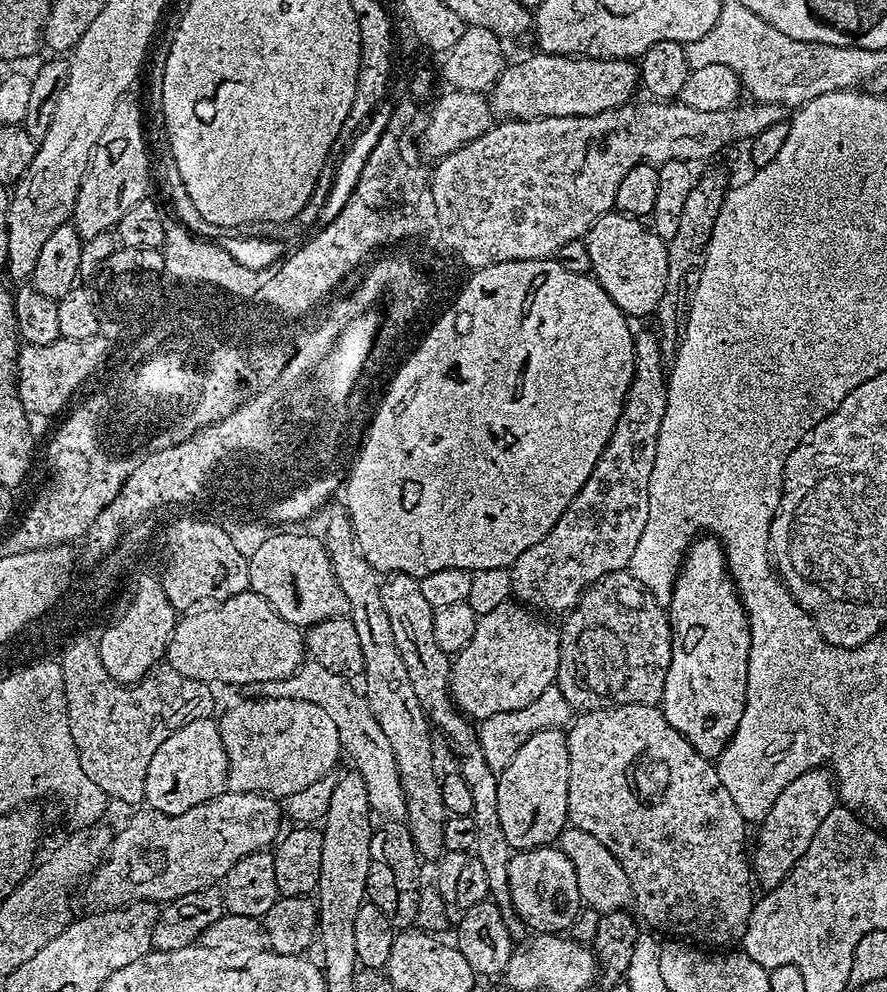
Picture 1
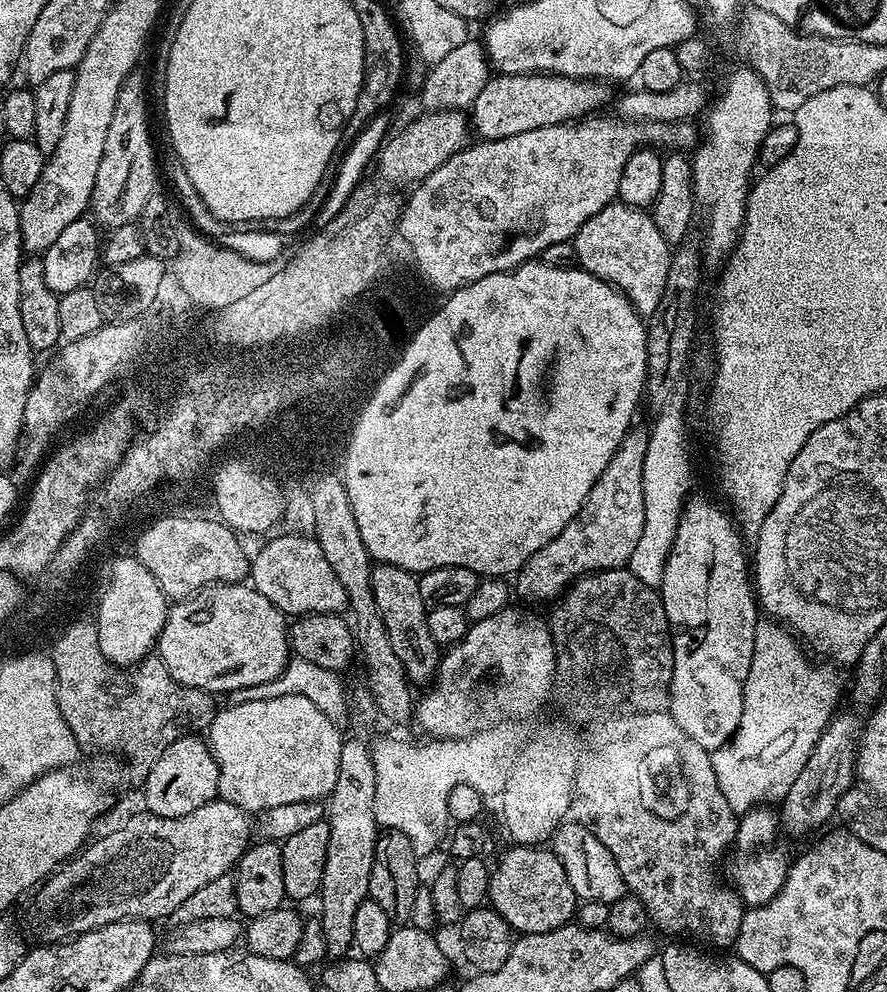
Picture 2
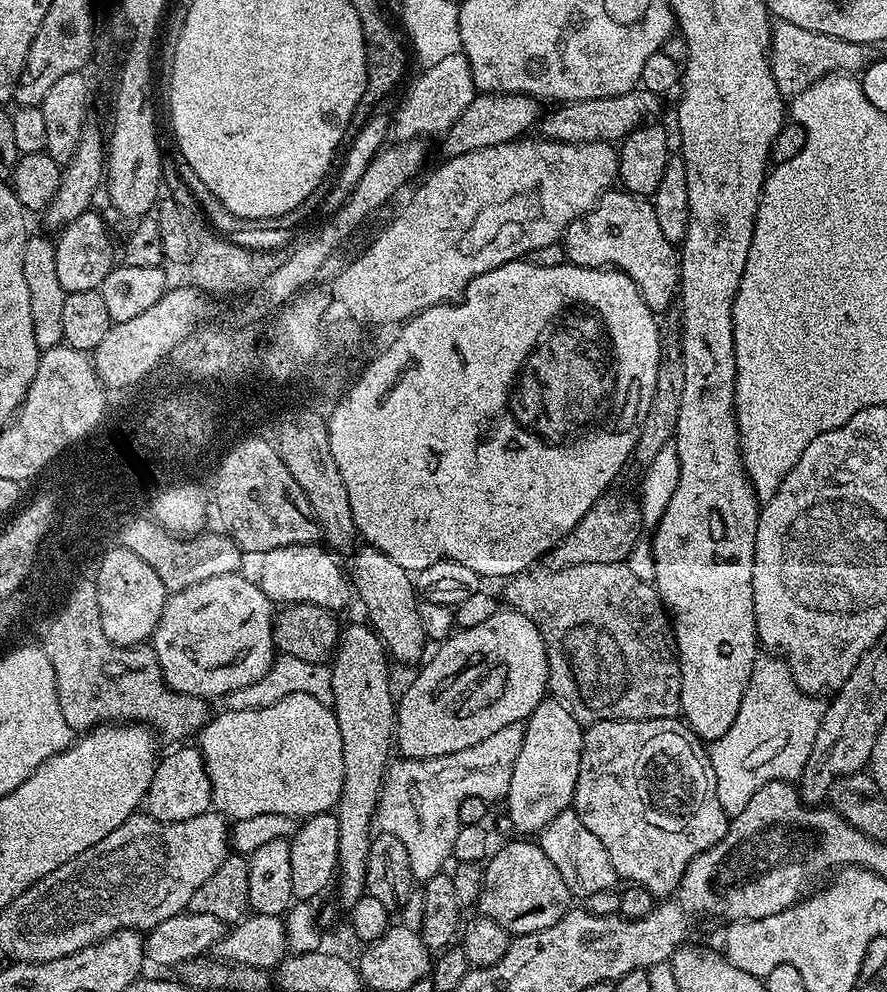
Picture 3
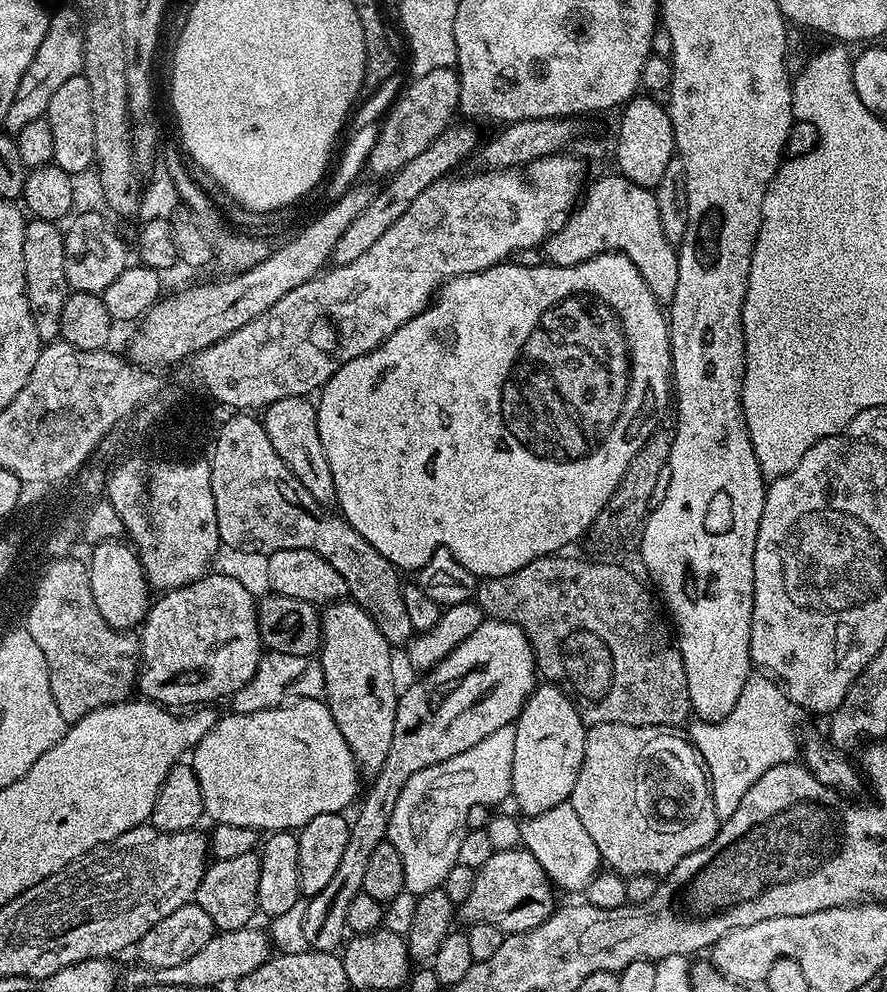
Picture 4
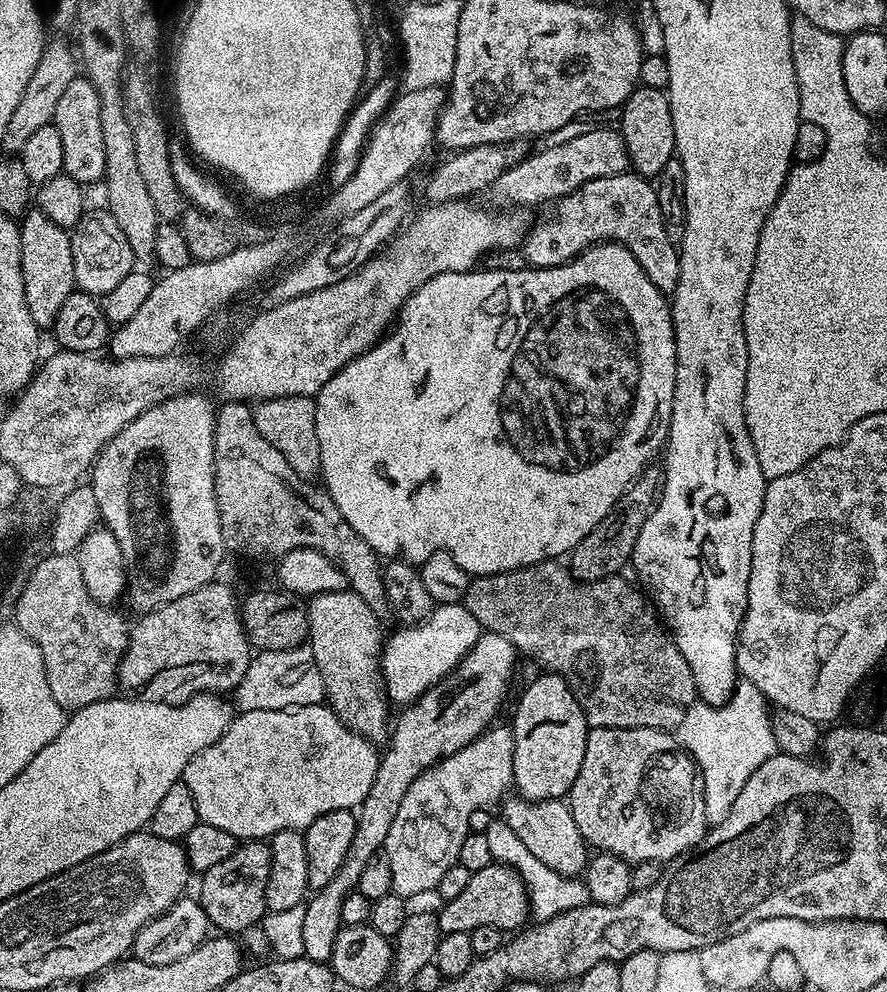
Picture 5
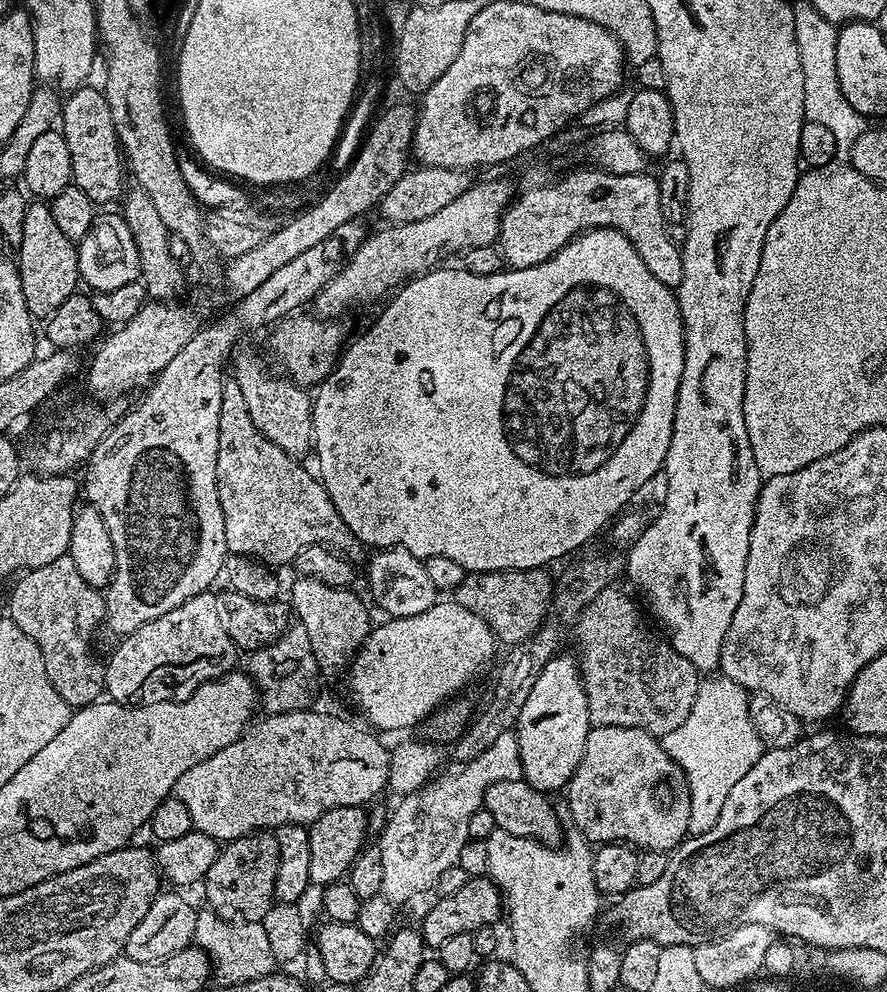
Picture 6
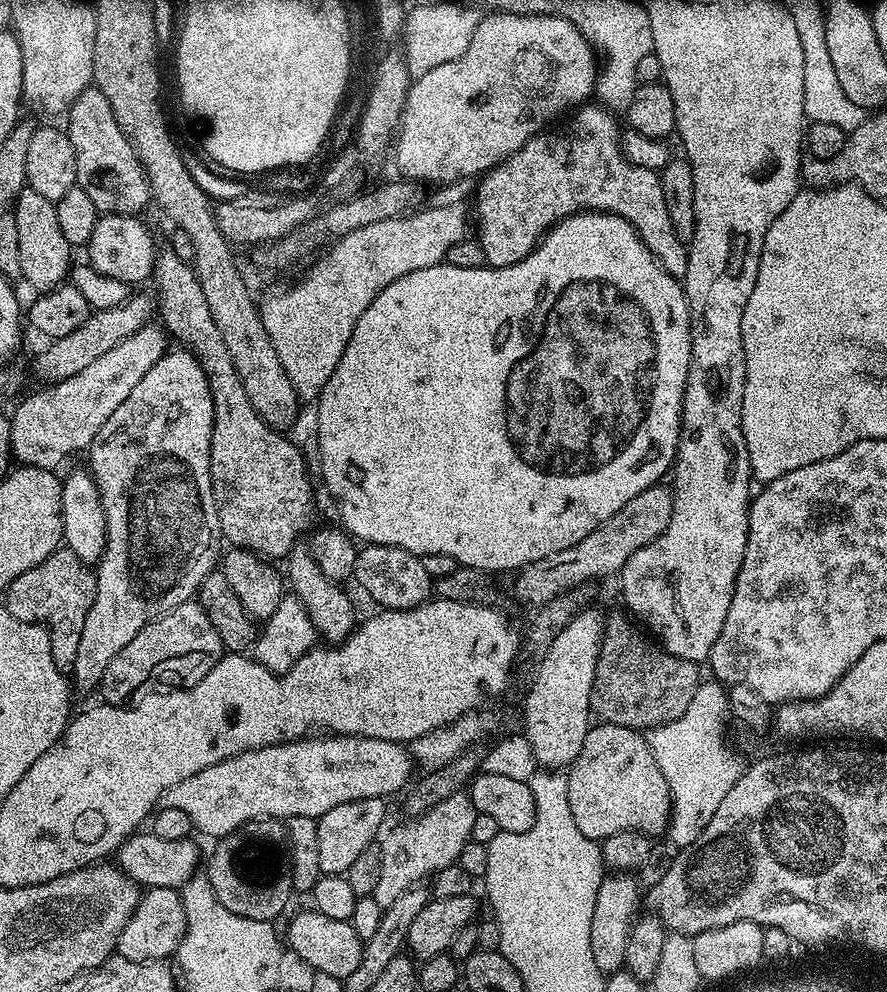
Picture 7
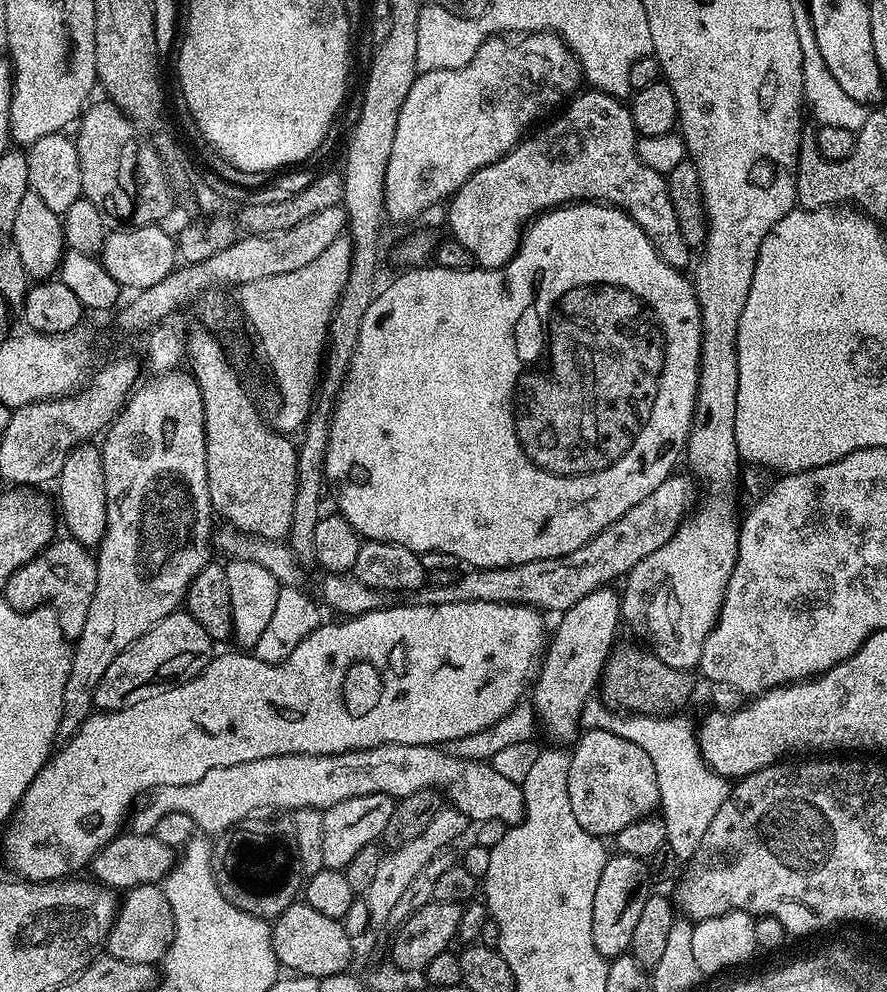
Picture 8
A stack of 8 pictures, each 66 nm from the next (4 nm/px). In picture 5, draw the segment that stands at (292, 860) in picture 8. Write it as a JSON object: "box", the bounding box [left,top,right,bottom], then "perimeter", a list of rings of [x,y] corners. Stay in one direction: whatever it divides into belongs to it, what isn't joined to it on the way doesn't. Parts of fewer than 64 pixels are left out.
{"box":[198,840,270,934],"perimeter":[[[263,840],[241,843],[230,858],[210,866],[200,877],[198,899],[213,929],[224,934],[244,934],[255,929],[266,915],[266,884],[270,882],[270,850]]]}

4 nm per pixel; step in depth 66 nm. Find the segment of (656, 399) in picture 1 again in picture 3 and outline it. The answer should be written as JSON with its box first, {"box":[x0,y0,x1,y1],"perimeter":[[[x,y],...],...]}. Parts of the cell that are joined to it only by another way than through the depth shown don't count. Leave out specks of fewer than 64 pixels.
{"box":[550,494,642,568],"perimeter":[[[605,494],[600,496],[598,502],[594,502],[594,506],[590,506],[590,510],[586,510],[582,522],[578,522],[578,526],[574,526],[574,530],[570,534],[566,534],[566,538],[562,538],[562,542],[556,544],[556,547],[550,553],[552,568],[578,566],[582,562],[618,562],[622,564],[627,561],[628,555],[630,555],[636,543],[642,538],[640,505],[635,499],[623,500],[620,496],[612,495]]]}

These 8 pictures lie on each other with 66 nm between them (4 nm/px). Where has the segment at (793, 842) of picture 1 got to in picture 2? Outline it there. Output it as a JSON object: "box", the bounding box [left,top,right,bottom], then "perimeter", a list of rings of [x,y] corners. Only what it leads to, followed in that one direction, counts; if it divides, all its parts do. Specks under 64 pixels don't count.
{"box":[778,711,866,836],"perimeter":[[[837,711],[832,720],[824,727],[824,733],[810,758],[802,766],[802,774],[794,778],[794,786],[785,794],[778,816],[782,828],[792,836],[804,836],[811,828],[823,829],[828,819],[836,816],[836,803],[847,788],[853,787],[856,773],[856,749],[858,737],[866,727],[865,717],[856,712]]]}

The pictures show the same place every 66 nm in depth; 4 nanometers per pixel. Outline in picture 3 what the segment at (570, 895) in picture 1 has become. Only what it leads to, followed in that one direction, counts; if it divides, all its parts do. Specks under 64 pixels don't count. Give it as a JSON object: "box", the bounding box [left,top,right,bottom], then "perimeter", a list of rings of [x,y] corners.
{"box":[475,838,570,936],"perimeter":[[[516,838],[509,844],[504,844],[500,849],[493,851],[483,865],[484,881],[482,882],[482,894],[478,898],[475,907],[479,915],[498,922],[512,936],[522,934],[534,934],[538,930],[546,930],[546,926],[554,926],[570,910],[570,893],[566,882],[562,882],[562,874],[558,874],[558,866],[546,858],[546,854],[540,849],[539,843],[528,838]]]}

